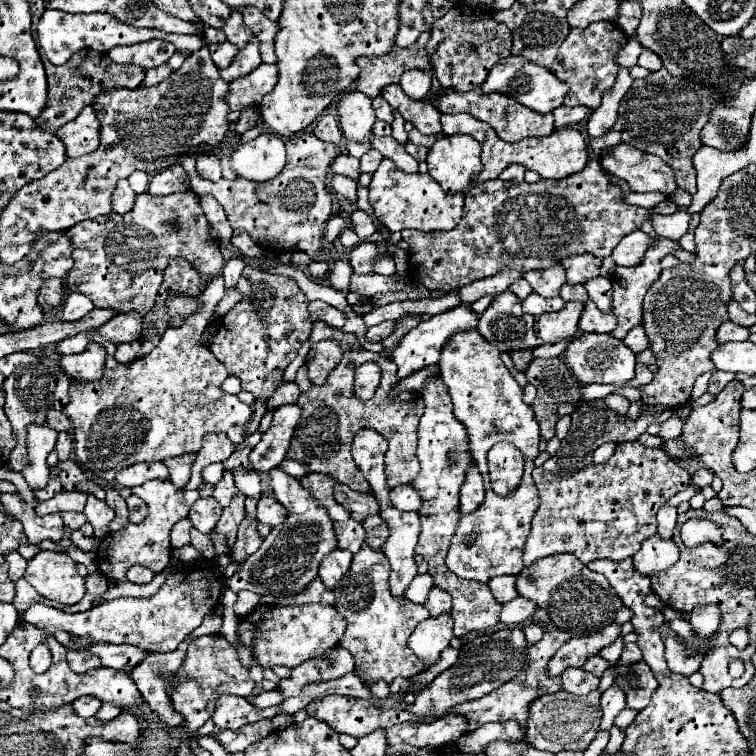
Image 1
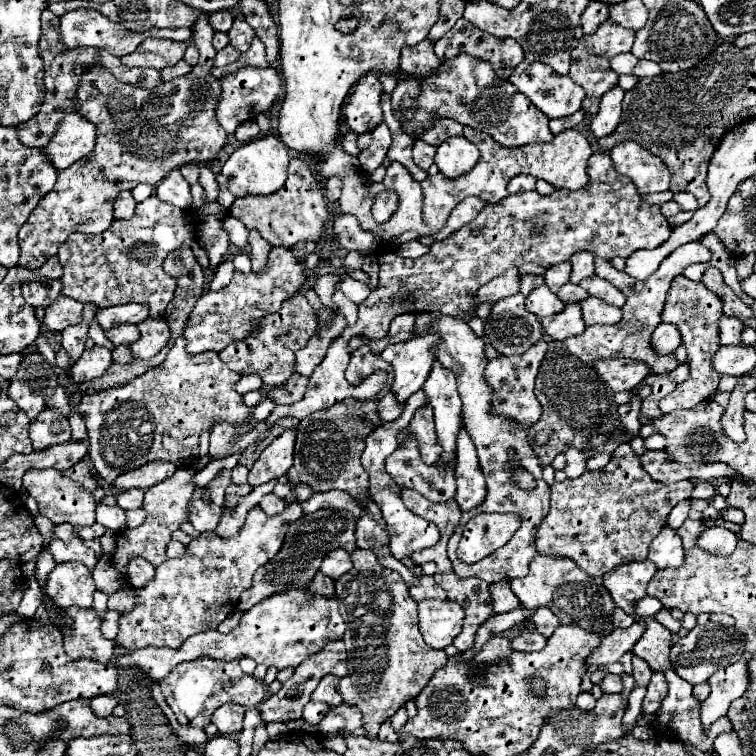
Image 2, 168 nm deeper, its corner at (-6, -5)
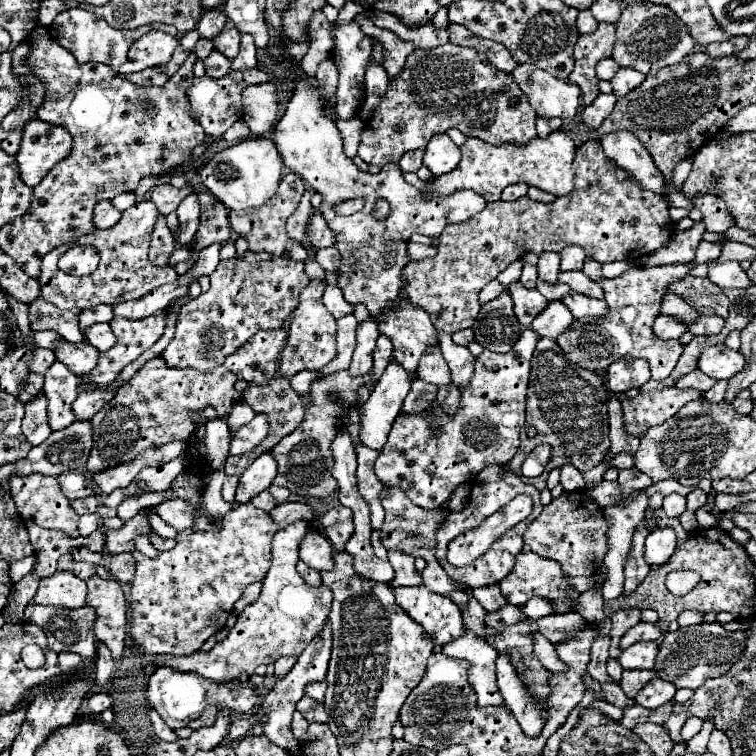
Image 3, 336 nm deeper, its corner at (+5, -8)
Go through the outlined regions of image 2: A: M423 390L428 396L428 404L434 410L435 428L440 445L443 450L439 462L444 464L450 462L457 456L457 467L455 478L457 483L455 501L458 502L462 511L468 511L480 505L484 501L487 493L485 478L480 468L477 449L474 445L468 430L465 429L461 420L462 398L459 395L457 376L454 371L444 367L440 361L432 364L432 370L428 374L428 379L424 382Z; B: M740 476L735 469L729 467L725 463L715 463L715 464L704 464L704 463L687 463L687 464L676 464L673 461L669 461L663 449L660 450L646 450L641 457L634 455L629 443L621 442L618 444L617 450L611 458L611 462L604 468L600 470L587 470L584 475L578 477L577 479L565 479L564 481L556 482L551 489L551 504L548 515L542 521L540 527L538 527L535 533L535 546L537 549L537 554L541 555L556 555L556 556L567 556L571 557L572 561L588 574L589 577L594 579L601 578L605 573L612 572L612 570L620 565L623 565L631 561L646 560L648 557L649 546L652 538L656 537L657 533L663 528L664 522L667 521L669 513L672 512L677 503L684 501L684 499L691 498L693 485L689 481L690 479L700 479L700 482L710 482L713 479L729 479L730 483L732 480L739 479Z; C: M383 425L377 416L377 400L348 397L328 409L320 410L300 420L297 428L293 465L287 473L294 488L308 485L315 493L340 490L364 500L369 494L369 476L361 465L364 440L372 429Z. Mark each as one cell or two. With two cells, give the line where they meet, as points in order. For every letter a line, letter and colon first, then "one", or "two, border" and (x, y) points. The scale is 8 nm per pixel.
A: two, border (461, 421), (456, 434), (455, 453), (457, 455)
B: two, border (639, 457), (640, 466), (653, 480), (660, 483), (675, 482), (682, 479), (688, 480)
C: one

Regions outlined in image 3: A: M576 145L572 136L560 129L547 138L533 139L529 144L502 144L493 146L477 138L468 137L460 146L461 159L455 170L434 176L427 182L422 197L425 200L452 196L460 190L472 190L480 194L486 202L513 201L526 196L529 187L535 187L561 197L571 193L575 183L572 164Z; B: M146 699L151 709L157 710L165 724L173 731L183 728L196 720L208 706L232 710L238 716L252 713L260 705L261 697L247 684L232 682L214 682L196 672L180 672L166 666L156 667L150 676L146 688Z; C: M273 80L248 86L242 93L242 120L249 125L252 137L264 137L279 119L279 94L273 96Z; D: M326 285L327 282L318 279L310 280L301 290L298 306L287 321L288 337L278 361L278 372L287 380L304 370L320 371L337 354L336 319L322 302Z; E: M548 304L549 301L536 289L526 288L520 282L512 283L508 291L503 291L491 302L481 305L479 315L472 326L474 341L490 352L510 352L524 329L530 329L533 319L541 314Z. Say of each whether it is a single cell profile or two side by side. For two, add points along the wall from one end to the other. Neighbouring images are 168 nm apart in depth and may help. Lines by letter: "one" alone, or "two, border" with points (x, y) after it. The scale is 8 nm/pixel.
A: two, border (529, 186), (521, 181), (509, 183), (502, 190), (500, 198)
B: one
C: one
D: one
E: two, border (508, 290), (513, 304), (514, 316), (524, 328)

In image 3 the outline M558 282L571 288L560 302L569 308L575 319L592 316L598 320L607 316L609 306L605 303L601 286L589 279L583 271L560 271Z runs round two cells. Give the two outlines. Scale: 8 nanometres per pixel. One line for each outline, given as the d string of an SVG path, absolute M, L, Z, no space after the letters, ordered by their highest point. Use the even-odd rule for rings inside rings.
M560 271L558 282L566 284L571 290L579 292L579 294L584 294L588 298L596 300L604 299L601 286L597 282L589 279L583 271Z
M571 290L567 295L561 298L561 301L573 314L574 318L579 320L580 318L587 318L592 316L594 320L607 316L609 312L609 306L605 303L605 299L596 300L588 298L584 294L579 294Z

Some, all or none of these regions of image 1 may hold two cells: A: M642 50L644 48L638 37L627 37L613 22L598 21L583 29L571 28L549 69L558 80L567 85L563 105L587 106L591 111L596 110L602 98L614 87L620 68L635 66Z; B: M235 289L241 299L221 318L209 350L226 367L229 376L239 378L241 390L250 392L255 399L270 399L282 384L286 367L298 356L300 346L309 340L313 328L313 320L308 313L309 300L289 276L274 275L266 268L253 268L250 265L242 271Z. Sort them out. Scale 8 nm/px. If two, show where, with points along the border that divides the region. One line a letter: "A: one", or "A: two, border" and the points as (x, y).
A: two, border (629, 37), (616, 54), (616, 60), (620, 67)
B: one

